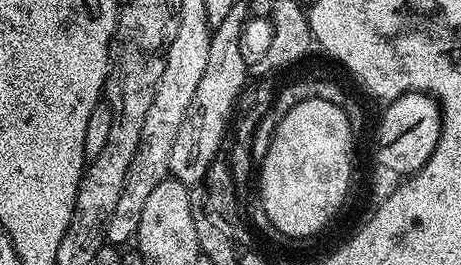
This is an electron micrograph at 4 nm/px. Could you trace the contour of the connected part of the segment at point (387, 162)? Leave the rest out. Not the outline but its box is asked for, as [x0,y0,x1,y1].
[376,93,440,174]

